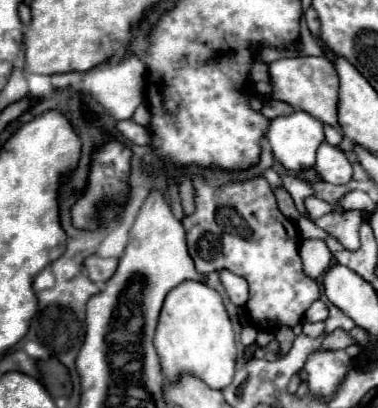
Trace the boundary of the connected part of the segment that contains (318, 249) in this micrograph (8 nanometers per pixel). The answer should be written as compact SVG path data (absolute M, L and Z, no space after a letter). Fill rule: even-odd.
M304 240L300 246L300 258L304 274L310 278L320 278L332 260L332 254L322 240Z

